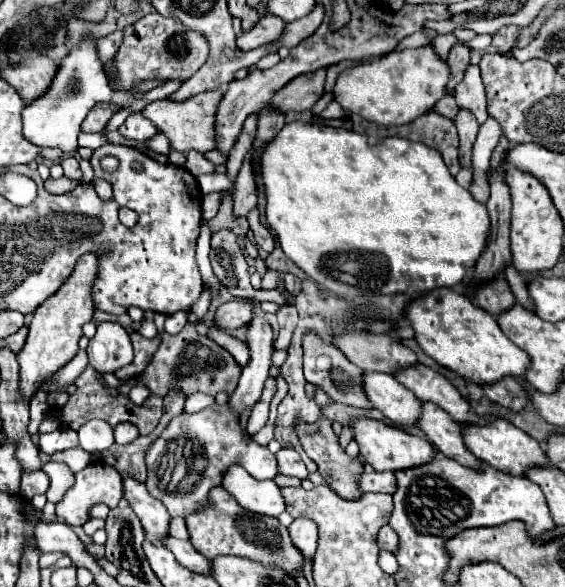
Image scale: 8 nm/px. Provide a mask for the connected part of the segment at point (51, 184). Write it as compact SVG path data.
M60 177L60 179L46 179L46 183L44 183L46 191L48 191L48 193L54 193L54 195L68 193L68 191L72 191L76 185L78 185L78 183L70 181L70 179L66 179L66 177Z

